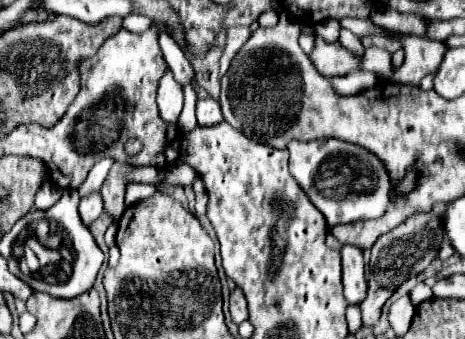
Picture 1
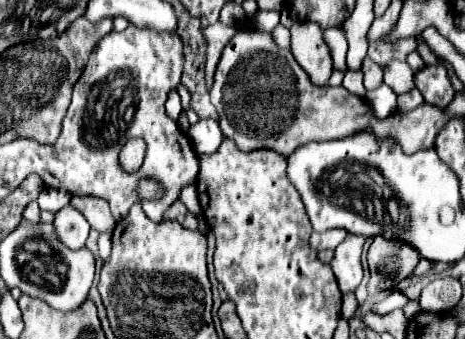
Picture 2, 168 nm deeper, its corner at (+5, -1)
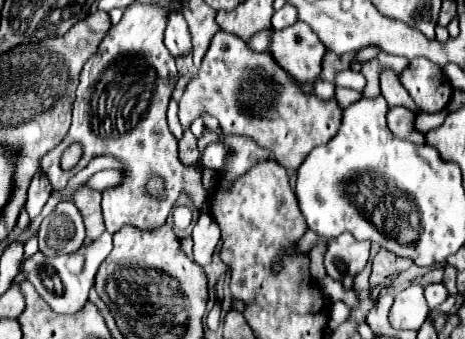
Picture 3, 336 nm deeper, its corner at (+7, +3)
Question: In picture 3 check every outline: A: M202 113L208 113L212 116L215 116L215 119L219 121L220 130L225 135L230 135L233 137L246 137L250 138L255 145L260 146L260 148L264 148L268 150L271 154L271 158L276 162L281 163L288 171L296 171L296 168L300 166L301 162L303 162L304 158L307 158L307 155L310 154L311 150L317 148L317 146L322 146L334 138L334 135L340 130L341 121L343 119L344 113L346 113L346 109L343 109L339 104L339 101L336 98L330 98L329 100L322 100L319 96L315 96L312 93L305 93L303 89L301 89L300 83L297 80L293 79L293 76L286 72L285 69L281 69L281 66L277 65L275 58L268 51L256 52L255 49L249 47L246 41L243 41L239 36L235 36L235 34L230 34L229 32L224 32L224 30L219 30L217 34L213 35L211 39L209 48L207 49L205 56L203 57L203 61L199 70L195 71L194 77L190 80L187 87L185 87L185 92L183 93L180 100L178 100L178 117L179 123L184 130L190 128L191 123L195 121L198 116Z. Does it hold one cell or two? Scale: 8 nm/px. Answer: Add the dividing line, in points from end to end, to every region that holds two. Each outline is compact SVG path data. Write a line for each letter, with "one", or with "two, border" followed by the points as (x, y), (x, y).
A: one

